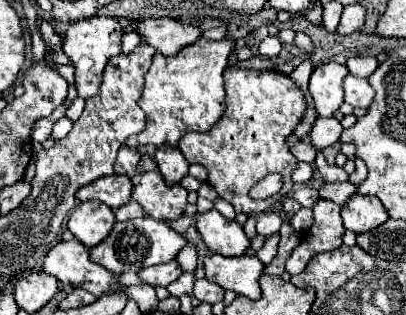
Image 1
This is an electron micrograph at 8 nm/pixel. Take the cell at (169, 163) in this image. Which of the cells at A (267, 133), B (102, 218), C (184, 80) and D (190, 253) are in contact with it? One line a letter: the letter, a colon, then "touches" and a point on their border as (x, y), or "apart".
A: touches (183, 155)
B: apart
C: touches (168, 145)
D: apart

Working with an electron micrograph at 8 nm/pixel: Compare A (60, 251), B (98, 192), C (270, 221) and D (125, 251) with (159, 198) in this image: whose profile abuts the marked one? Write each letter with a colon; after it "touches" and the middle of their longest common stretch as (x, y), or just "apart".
A: apart
B: touches (130, 189)
C: apart
D: touches (156, 218)

